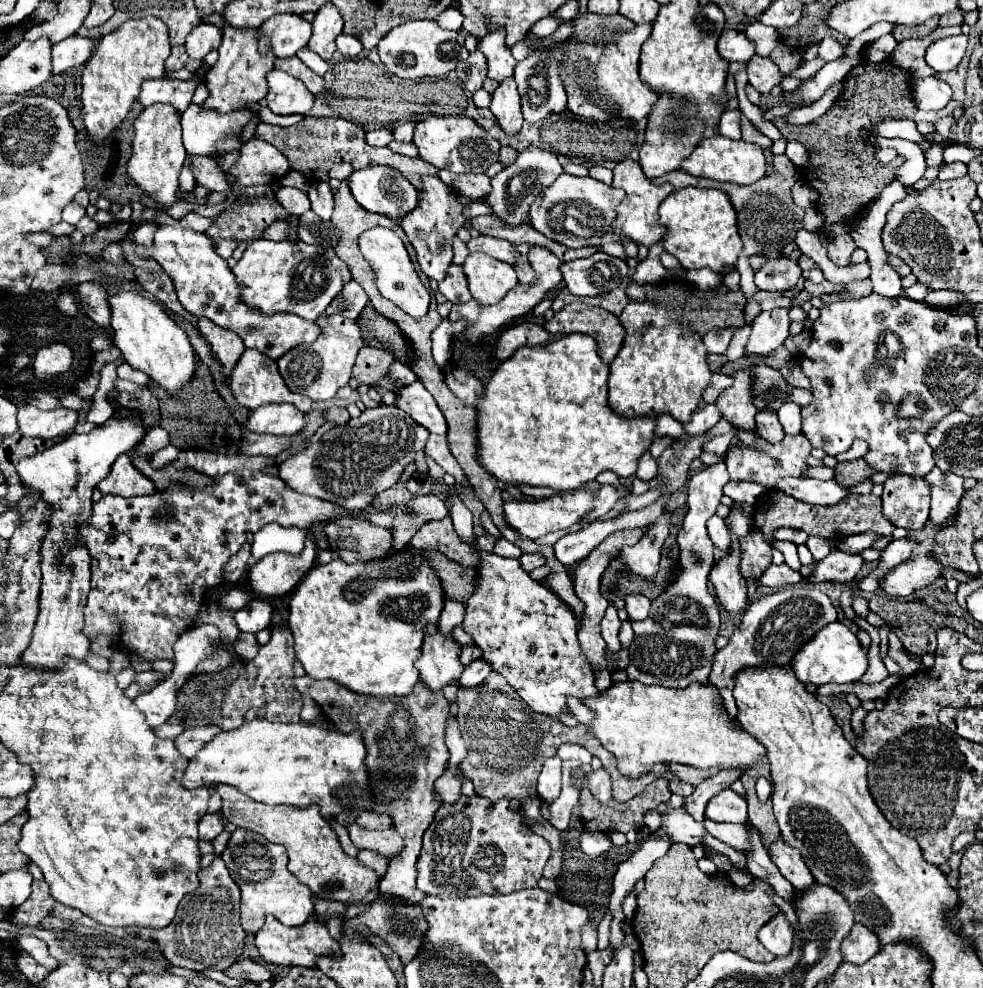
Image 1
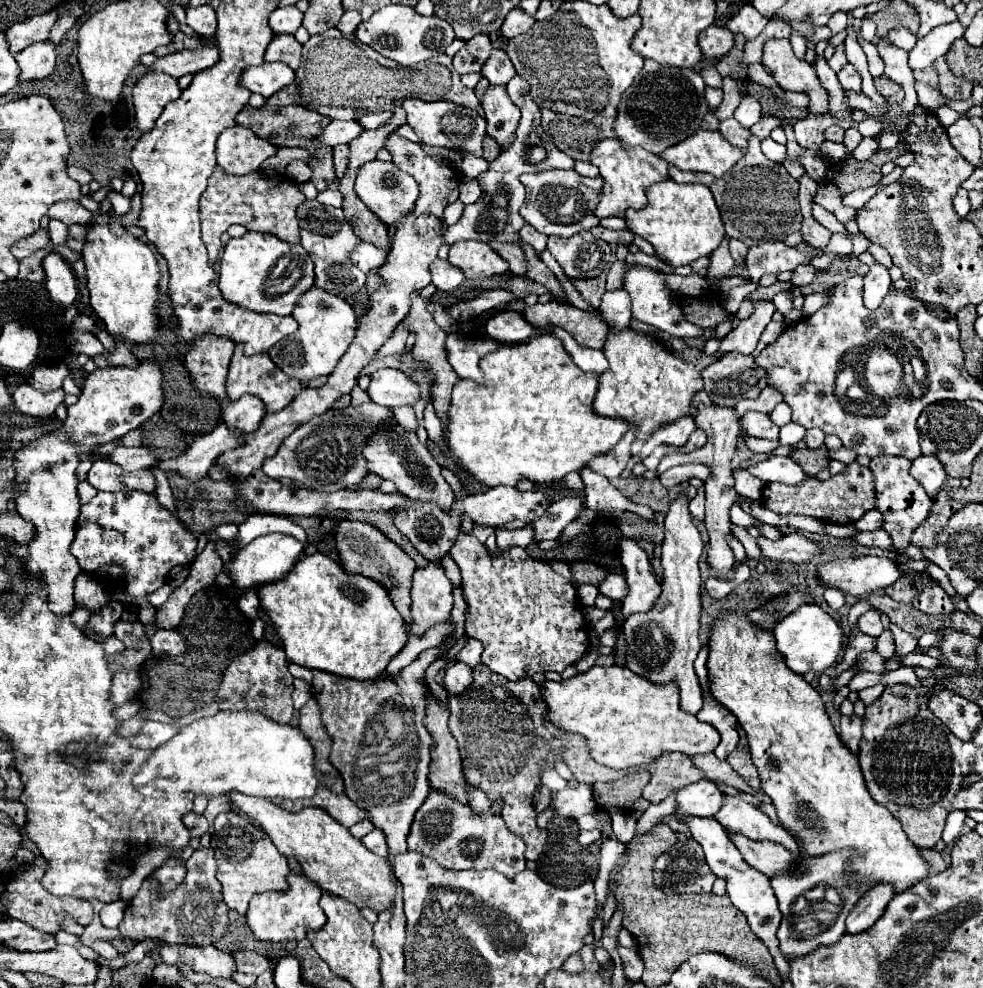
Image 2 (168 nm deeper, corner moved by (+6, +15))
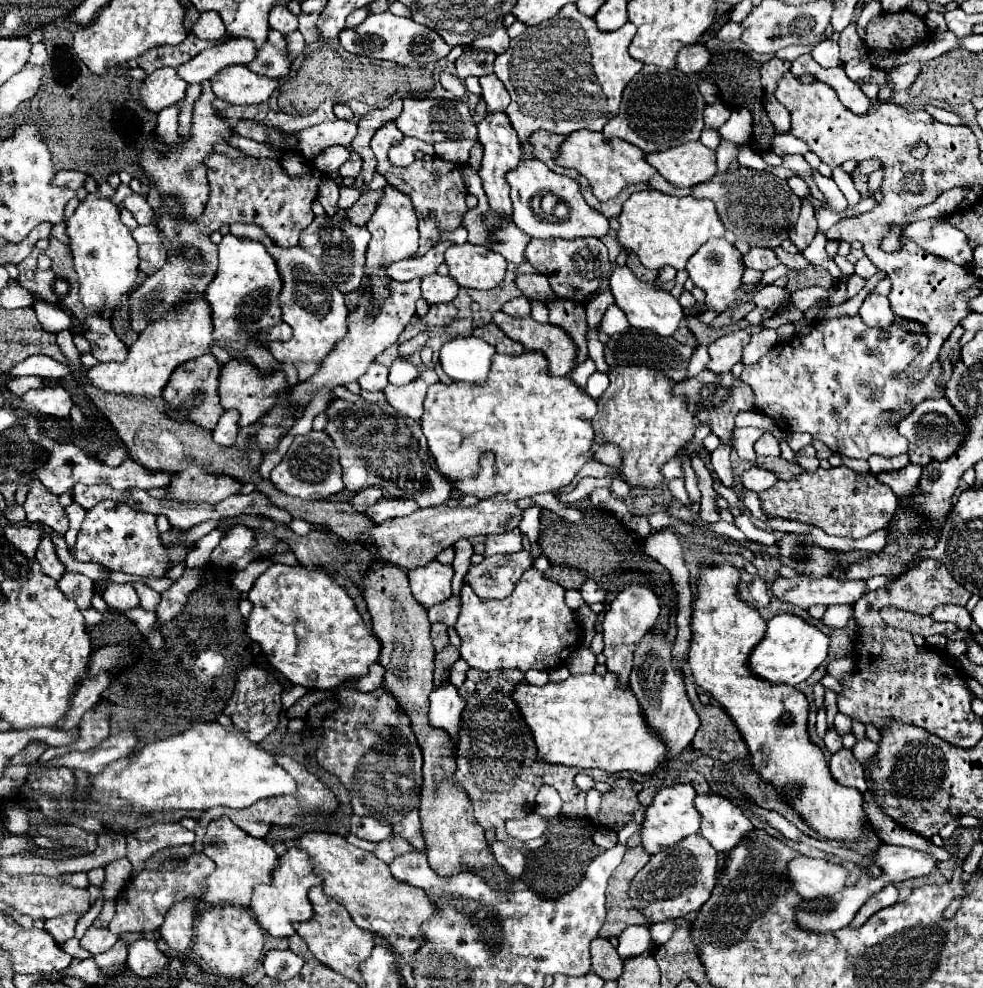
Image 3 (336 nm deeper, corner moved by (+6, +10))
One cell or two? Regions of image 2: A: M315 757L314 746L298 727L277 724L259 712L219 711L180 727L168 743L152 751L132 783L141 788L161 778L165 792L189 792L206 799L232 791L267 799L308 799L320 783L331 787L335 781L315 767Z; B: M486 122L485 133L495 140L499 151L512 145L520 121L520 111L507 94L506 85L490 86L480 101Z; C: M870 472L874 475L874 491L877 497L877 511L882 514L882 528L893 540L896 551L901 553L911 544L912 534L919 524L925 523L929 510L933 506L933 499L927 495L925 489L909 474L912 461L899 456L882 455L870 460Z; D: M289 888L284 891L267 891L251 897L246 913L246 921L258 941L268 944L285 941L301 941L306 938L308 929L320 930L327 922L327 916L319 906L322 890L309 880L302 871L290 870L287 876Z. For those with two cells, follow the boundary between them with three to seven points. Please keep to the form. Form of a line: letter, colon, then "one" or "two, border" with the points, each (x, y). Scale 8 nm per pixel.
A: one
B: one
C: one
D: one

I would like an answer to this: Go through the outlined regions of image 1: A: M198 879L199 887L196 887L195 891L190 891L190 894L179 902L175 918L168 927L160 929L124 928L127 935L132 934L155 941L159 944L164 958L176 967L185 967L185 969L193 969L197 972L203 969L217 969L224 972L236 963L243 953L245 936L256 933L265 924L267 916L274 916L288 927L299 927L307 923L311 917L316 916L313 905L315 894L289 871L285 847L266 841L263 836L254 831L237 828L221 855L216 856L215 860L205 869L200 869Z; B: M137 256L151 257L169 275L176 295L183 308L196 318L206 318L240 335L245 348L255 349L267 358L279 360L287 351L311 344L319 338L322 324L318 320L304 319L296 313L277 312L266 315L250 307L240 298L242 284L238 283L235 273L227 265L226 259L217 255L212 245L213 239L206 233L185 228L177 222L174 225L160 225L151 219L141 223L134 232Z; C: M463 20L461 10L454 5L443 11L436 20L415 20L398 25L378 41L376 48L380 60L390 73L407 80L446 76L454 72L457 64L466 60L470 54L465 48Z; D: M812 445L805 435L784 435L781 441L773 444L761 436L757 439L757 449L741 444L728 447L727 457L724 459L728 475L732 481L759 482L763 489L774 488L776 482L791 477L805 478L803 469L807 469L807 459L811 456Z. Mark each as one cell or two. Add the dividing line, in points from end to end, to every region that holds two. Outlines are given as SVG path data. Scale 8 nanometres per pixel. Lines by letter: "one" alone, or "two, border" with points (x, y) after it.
A: two, border (220, 856), (240, 892), (239, 919), (240, 925), (246, 934)
B: two, border (158, 224), (154, 231), (151, 245), (149, 247), (142, 247)
C: two, border (436, 19), (436, 22), (442, 28), (462, 32)
D: one

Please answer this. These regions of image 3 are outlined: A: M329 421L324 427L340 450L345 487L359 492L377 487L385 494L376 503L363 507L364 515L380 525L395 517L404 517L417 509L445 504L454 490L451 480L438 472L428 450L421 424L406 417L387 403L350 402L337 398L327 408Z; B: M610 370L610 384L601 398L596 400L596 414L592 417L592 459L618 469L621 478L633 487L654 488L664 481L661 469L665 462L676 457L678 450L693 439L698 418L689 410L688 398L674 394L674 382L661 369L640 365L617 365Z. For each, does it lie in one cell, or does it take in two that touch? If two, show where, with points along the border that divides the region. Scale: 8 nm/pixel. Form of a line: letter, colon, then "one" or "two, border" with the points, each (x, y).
A: two, border (385, 495), (408, 497), (419, 508)
B: two, border (594, 444), (616, 444), (621, 452), (619, 468)

